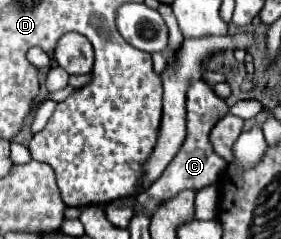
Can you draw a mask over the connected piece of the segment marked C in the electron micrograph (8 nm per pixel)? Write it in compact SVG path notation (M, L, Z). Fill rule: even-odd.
M200 77L200 79L194 79L190 81L188 85L188 93L186 93L186 139L180 147L180 151L174 155L174 159L170 161L170 165L164 169L164 173L160 175L160 179L150 187L146 189L144 193L140 193L136 197L136 211L144 211L148 215L152 215L156 211L156 207L164 201L168 201L170 197L174 197L176 193L184 191L184 189L202 189L202 187L208 187L212 183L216 183L224 171L226 171L226 161L222 161L212 145L208 143L208 137L210 137L210 131L212 127L228 113L228 105L224 99L220 99L212 87Z

